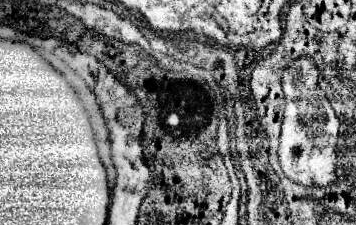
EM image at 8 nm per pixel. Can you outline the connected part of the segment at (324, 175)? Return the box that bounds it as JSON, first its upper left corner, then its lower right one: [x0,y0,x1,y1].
[279,56,339,186]

